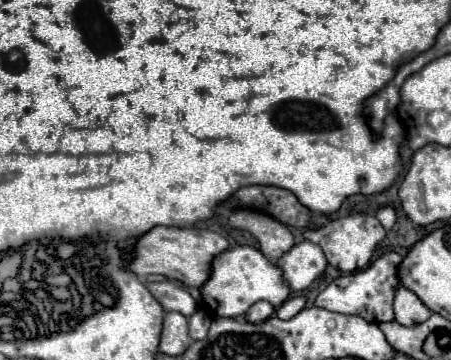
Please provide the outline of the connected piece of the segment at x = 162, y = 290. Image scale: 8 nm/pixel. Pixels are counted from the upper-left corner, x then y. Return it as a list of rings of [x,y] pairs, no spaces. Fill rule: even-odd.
[[[153,282],[149,284],[149,292],[163,304],[165,312],[181,312],[189,318],[191,314],[195,314],[195,310],[199,310],[195,298],[187,290],[179,288],[175,282]]]

